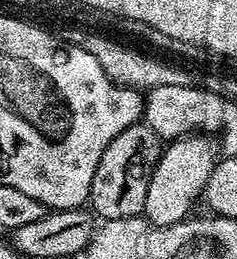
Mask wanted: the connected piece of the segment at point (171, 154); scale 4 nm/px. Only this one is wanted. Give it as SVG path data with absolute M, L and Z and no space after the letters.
M195 133L170 141L162 149L161 158L153 169L147 188L144 217L157 226L173 226L185 221L189 210L202 197L207 176L219 157L218 147L212 137Z

